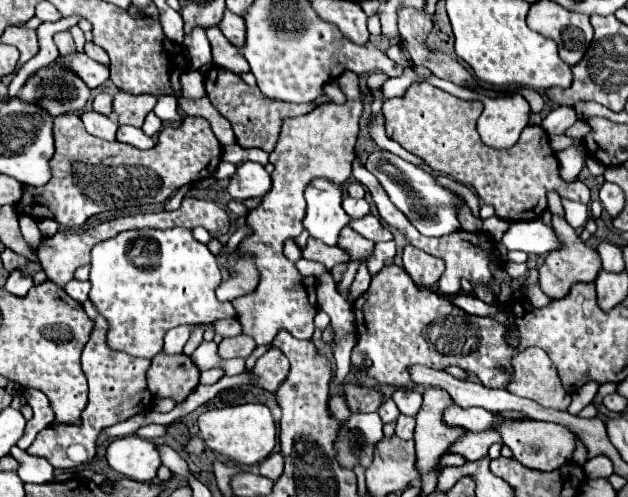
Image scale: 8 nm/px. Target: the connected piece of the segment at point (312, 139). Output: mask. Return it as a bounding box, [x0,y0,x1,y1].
[233,71,363,345]

